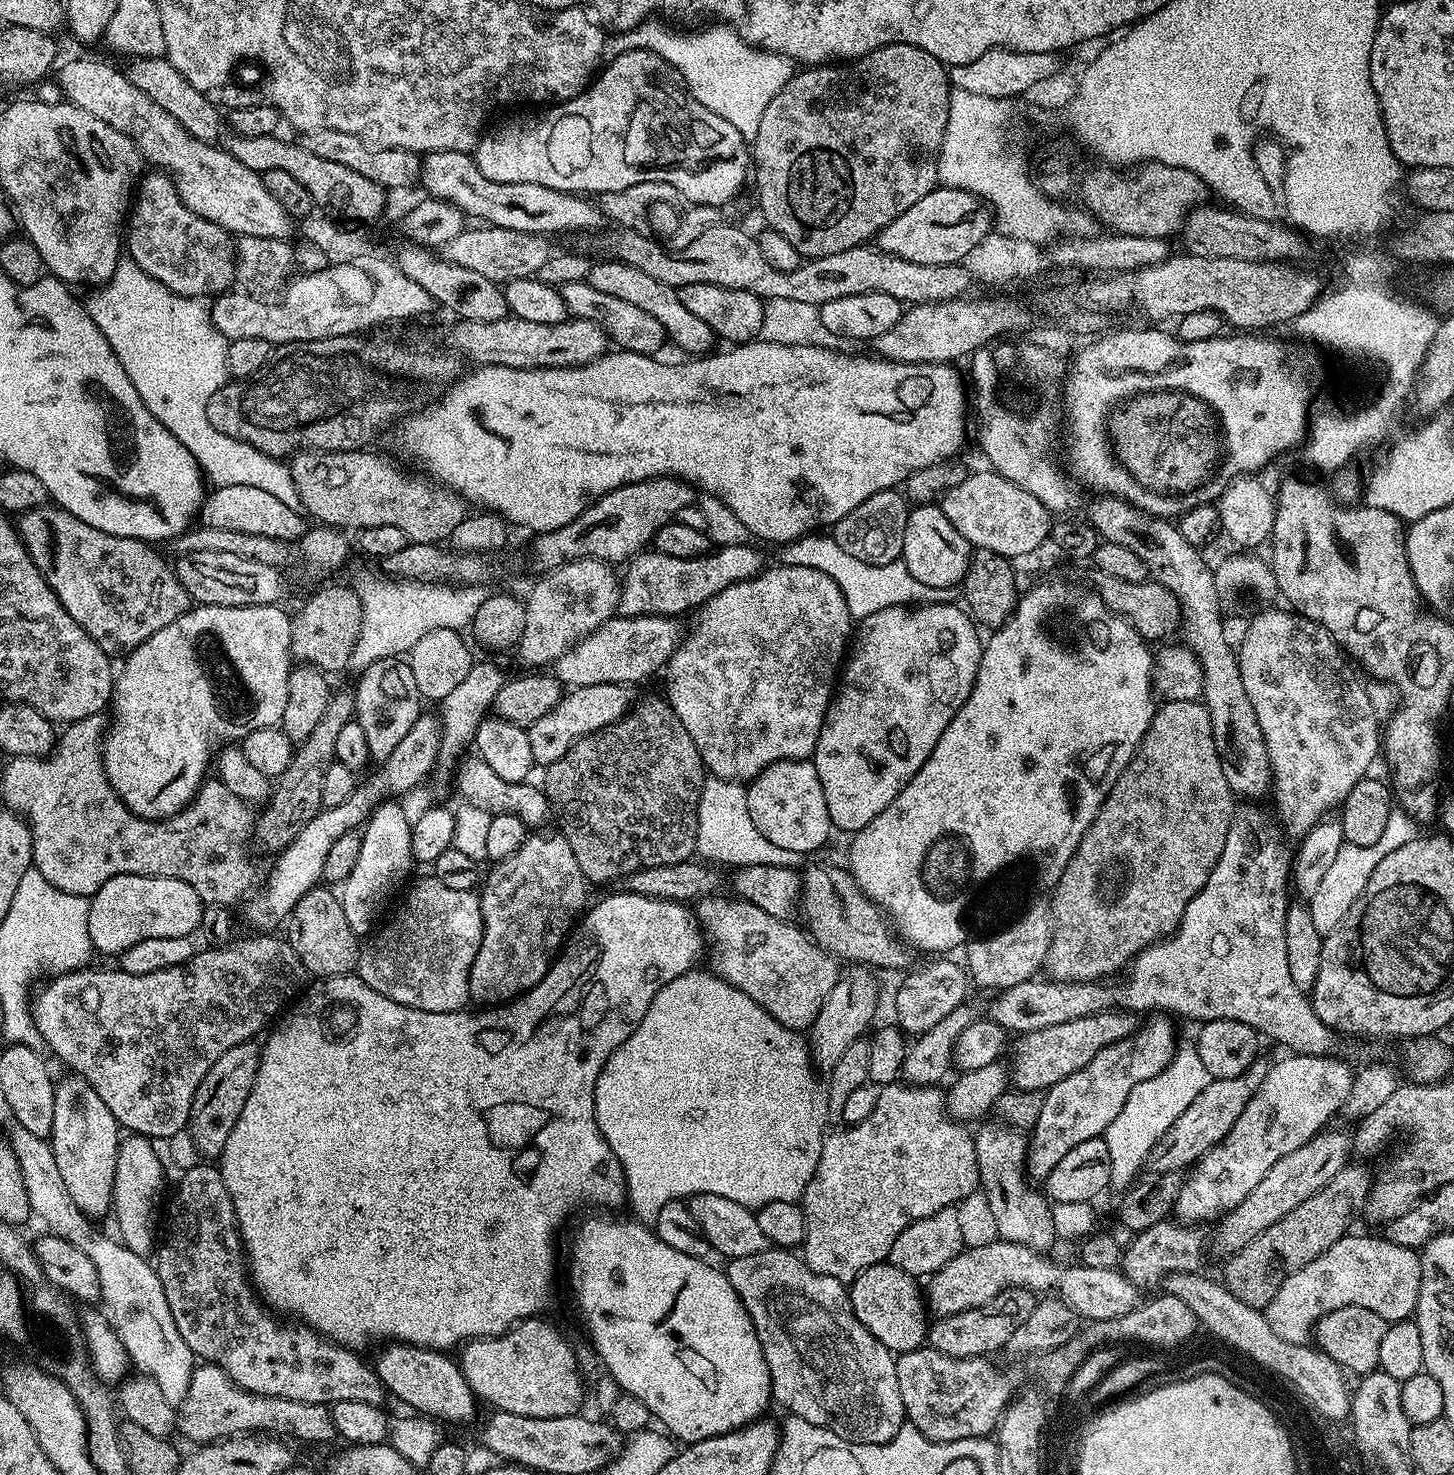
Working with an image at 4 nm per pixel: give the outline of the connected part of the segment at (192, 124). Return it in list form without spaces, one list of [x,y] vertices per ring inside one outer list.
[[[138,56],[129,59],[127,64],[126,75],[130,78],[130,82],[138,86],[142,94],[146,94],[148,98],[154,98],[154,102],[158,102],[158,106],[162,106],[162,110],[166,110],[166,114],[170,114],[170,118],[178,121],[194,138],[204,140],[207,144],[216,144],[219,136],[226,132],[226,120],[221,109],[215,103],[212,105],[204,97],[207,95],[201,89],[186,82],[186,78],[178,74],[178,70],[164,56],[154,58]]]

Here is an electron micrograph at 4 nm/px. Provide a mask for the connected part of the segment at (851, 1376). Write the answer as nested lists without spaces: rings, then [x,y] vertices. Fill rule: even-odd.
[[[770,1246],[765,1252],[759,1252],[753,1256],[727,1261],[726,1275],[730,1286],[734,1286],[742,1306],[746,1308],[746,1314],[750,1316],[750,1322],[754,1324],[754,1330],[760,1339],[762,1354],[766,1358],[766,1366],[770,1370],[772,1400],[775,1403],[778,1402],[782,1407],[789,1408],[786,1410],[791,1415],[804,1418],[812,1423],[815,1429],[823,1430],[825,1433],[848,1440],[850,1443],[888,1446],[891,1445],[890,1442],[896,1435],[896,1439],[901,1435],[902,1429],[906,1424],[906,1417],[904,1415],[904,1407],[902,1406],[902,1394],[898,1390],[896,1356],[889,1348],[882,1346],[882,1342],[878,1342],[878,1338],[874,1338],[874,1334],[870,1334],[870,1330],[866,1330],[866,1326],[862,1326],[862,1322],[858,1322],[848,1297],[848,1288],[845,1281],[838,1278],[830,1278],[826,1274],[818,1274],[814,1270],[810,1270],[808,1265],[804,1263],[803,1259],[795,1251],[775,1246]]]

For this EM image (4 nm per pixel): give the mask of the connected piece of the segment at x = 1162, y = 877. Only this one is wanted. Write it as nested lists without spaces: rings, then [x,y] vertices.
[[[1164,700],[1157,707],[1156,713],[1152,715],[1150,726],[1146,730],[1142,742],[1136,747],[1136,752],[1130,758],[1126,770],[1122,770],[1122,774],[1118,774],[1118,782],[1114,782],[1110,794],[1102,802],[1094,822],[1086,830],[1082,842],[1078,842],[1078,850],[1074,850],[1074,858],[1070,858],[1062,878],[1056,883],[1056,887],[1051,889],[1050,915],[1054,921],[1054,927],[1046,961],[1047,975],[1057,982],[1108,978],[1113,974],[1123,973],[1143,948],[1149,948],[1156,941],[1171,936],[1180,924],[1186,906],[1190,906],[1194,894],[1198,894],[1198,890],[1202,890],[1202,886],[1206,886],[1206,878],[1210,878],[1210,870],[1214,870],[1214,866],[1222,854],[1222,846],[1226,846],[1226,834],[1230,834],[1232,818],[1238,811],[1238,805],[1235,802],[1237,803],[1234,793],[1226,782],[1226,774],[1222,774],[1222,762],[1218,758],[1218,750],[1214,746],[1214,734],[1210,728],[1210,714],[1206,710],[1206,706],[1200,700],[1187,700],[1186,702]]]

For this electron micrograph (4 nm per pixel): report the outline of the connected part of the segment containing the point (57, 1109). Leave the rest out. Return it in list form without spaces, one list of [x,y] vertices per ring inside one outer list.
[[[68,1074],[64,1081],[56,1084],[54,1094],[54,1126],[50,1137],[54,1162],[58,1162],[58,1170],[62,1173],[62,1182],[66,1182],[66,1190],[70,1190],[70,1198],[78,1210],[82,1210],[89,1218],[109,1215],[113,1207],[112,1195],[114,1194],[114,1174],[118,1166],[118,1150],[122,1143],[122,1129],[116,1123],[114,1114],[98,1098],[94,1086],[80,1076]]]

